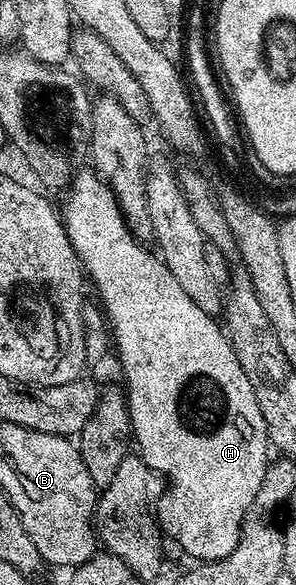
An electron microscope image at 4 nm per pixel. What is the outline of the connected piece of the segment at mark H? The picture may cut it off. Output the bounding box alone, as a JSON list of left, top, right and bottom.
[60,167,272,563]

